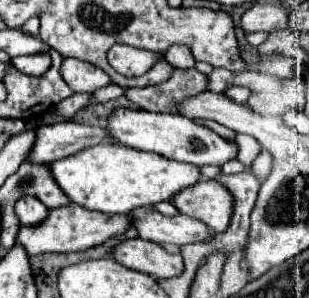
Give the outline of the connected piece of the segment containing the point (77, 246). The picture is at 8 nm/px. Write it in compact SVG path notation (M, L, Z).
M69 204L59 210L49 210L49 218L41 222L41 226L19 226L17 242L27 250L27 254L43 254L43 252L77 252L87 250L95 244L101 244L109 240L111 236L123 234L123 230L129 226L129 216L117 216L117 214L101 214L95 210L85 210L85 206Z

